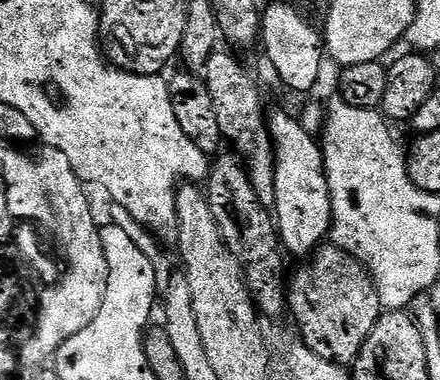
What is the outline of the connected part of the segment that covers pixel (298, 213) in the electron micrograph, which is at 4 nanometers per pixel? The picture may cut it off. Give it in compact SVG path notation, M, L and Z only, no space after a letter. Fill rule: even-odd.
M271 111L267 120L275 150L277 193L273 218L279 229L279 242L286 254L307 257L328 238L331 230L331 194L323 164L320 140L305 133L302 122L287 111Z

